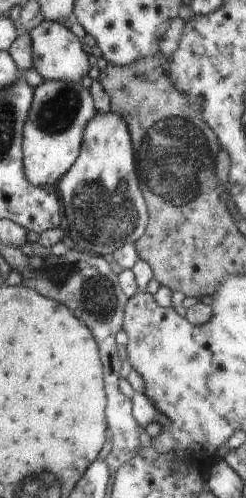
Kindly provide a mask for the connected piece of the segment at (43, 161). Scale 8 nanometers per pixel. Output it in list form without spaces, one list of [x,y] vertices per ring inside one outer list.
[[[42,81],[34,89],[27,122],[23,127],[22,144],[27,181],[31,185],[43,187],[59,183],[75,163],[83,143],[83,129],[95,113],[91,92],[81,82]]]

